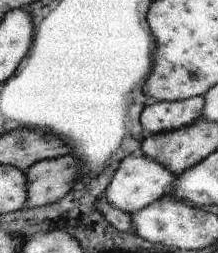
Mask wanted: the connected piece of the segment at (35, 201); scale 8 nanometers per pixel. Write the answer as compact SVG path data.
M65 155L34 163L25 170L27 177L26 207L43 207L63 199L78 185L82 171L77 171L77 159Z

